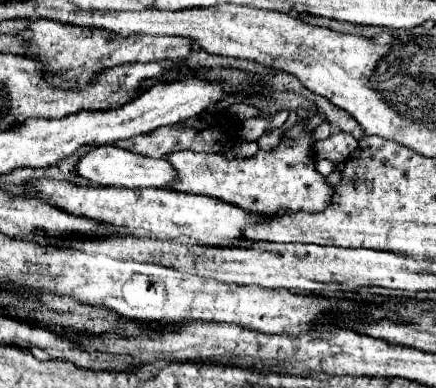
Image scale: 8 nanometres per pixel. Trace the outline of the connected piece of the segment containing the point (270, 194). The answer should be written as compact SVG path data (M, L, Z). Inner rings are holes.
M301 119L301 123L297 127L293 127L281 139L281 145L275 151L269 151L269 153L267 151L257 151L257 155L251 157L251 159L227 159L219 153L197 153L197 151L167 153L165 159L177 171L177 179L173 181L173 185L169 189L223 199L231 205L241 205L243 209L249 209L249 213L275 213L275 211L281 211L281 209L309 211L309 213L321 211L329 205L331 195L333 195L333 187L329 187L325 183L325 177L315 171L315 165L313 165L315 157L309 157L315 155L311 147L313 145L311 143L311 133L305 133L305 123L307 123L307 119Z

